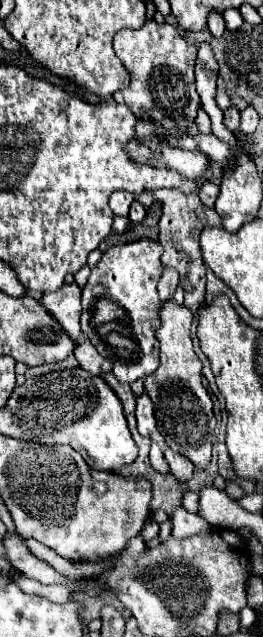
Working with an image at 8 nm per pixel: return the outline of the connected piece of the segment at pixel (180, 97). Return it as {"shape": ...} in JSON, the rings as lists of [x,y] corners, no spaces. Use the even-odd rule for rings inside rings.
{"shape":[[[148,20],[138,30],[120,30],[114,36],[114,52],[132,76],[130,86],[114,94],[118,104],[126,104],[138,118],[156,120],[172,132],[184,132],[194,124],[196,112],[200,108],[194,80],[198,48],[184,40],[176,26]]]}

